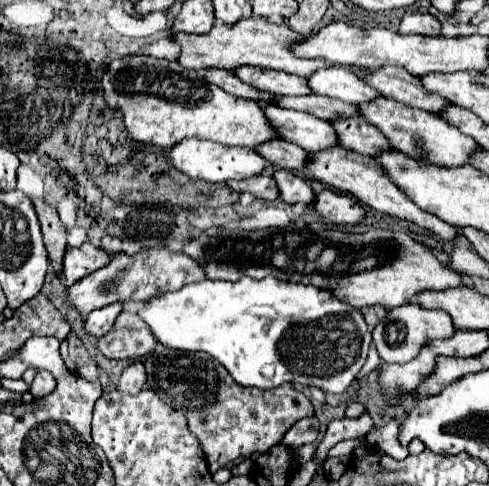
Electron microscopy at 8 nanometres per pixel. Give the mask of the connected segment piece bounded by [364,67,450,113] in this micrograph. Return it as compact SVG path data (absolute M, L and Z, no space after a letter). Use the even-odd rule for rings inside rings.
M380 67L376 71L368 71L368 77L364 79L372 87L380 89L380 93L388 99L396 99L406 105L416 105L432 113L442 113L450 105L448 99L440 97L438 93L426 91L418 77L412 77L406 69L400 67Z

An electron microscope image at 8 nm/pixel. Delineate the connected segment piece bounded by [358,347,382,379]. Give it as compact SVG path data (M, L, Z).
M372 347L372 349L370 349L370 353L368 353L368 359L366 359L366 363L364 363L364 369L360 369L360 373L358 373L358 379L368 377L368 373L370 373L370 371L374 371L380 363L382 363L382 361L380 361L380 357L378 357L376 349Z

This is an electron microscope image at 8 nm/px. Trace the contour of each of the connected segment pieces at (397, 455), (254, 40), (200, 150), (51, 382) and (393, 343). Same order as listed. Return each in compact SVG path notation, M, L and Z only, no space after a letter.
M392 419L384 427L380 427L378 431L370 431L366 435L366 443L382 449L384 453L388 453L390 457L400 461L400 459L408 457L408 449L402 447L402 443L398 441L398 433L400 433L400 423L396 419Z
M250 17L244 21L238 21L234 27L220 25L220 21L214 23L212 31L206 35L176 35L176 41L182 43L182 57L180 65L186 69L194 71L204 71L204 69L226 69L226 71L236 71L242 65L252 65L260 69L276 69L300 77L310 77L312 73L330 67L324 59L302 59L292 53L292 45L296 45L302 35L294 33L292 29L284 25L274 25L266 21L264 17Z
M186 139L180 145L174 145L168 151L170 163L180 169L182 173L196 177L196 179L204 179L204 181L212 181L212 183L220 183L220 181L230 181L230 179L248 179L254 175L262 175L262 173L272 173L274 165L264 159L256 149L250 147L228 147L222 143L212 143L212 141L200 141L200 139Z
M40 371L34 379L34 397L44 397L56 389L56 379L48 371Z
M406 303L406 305L394 307L388 311L386 319L374 327L372 339L376 343L380 357L386 363L408 363L408 361L412 361L412 357L416 357L420 353L424 343L428 343L432 339L448 339L448 337L452 337L452 333L454 333L454 325L452 325L452 319L448 317L448 313L422 309L416 303Z

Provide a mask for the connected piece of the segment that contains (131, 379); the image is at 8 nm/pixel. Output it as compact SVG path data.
M134 361L132 365L128 365L122 371L122 377L120 377L120 383L118 383L118 391L134 395L134 393L140 393L140 389L142 389L144 383L146 383L144 365L140 361Z

